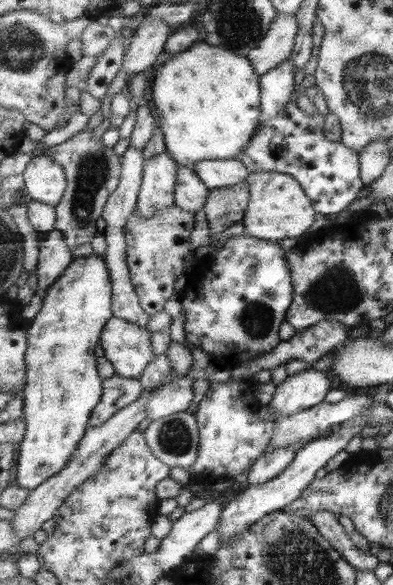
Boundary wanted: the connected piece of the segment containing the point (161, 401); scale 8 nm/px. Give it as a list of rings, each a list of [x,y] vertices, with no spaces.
[[[181,375],[162,389],[154,391],[147,402],[151,422],[189,410],[197,396],[195,394],[196,382],[196,379],[191,376]]]

